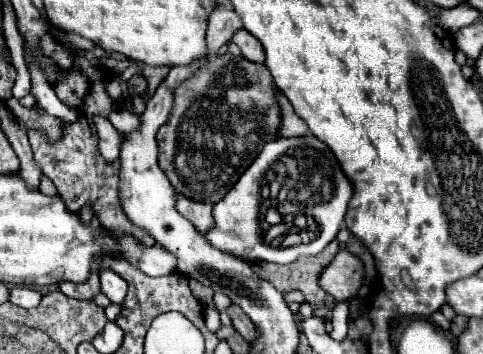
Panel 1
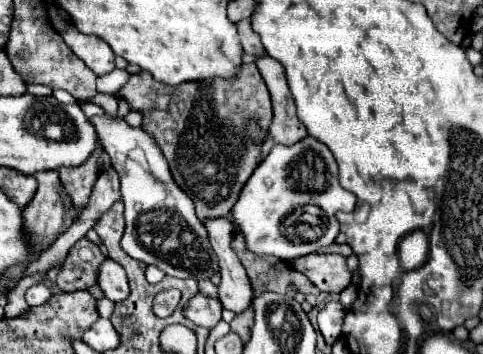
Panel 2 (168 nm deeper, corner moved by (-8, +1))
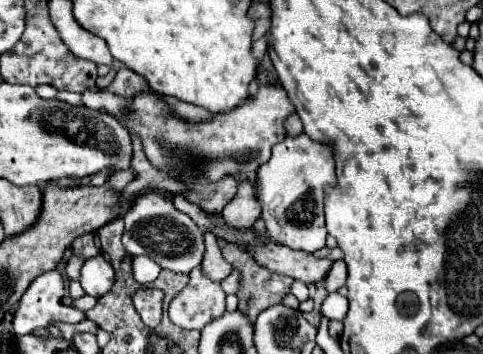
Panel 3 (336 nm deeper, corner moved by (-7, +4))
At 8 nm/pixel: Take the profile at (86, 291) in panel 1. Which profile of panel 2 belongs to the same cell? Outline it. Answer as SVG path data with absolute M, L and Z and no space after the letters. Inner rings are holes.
M88 238L78 240L70 248L70 252L60 268L60 274L56 278L58 288L64 292L74 292L74 290L94 286L96 270L102 262L104 262L104 254L100 252L100 248L96 244L92 244Z

